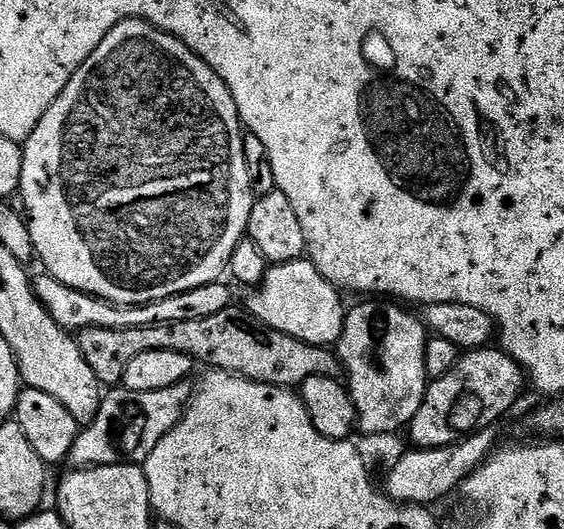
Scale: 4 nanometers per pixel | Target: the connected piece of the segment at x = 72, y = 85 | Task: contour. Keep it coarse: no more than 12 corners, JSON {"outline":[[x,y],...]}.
{"outline":[[127,18],[22,147],[37,261],[115,306],[227,273],[224,80]]}

